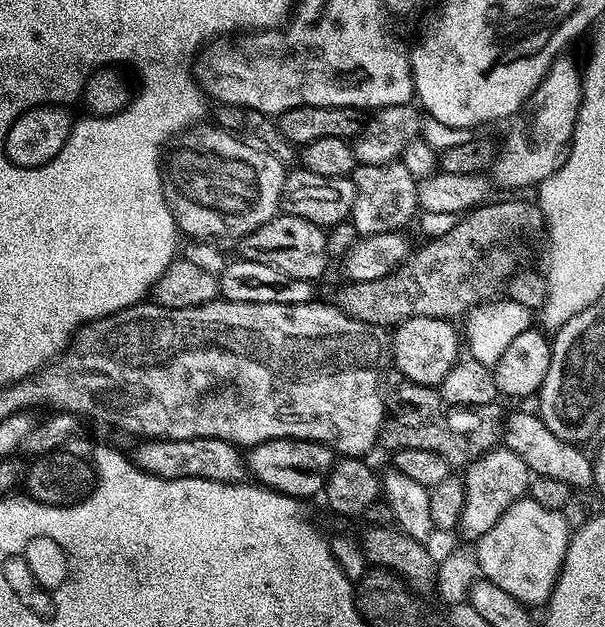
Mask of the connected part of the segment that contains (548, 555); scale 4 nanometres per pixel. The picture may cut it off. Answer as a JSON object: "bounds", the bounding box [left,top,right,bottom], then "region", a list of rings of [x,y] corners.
{"bounds":[474,497,570,609],"region":[[[530,497],[520,499],[486,534],[480,536],[475,544],[474,558],[478,571],[498,589],[506,589],[519,603],[536,609],[536,606],[547,604],[556,587],[556,579],[560,575],[560,566],[564,563],[564,555],[568,551],[570,528],[563,514],[554,509],[538,505]]]}

